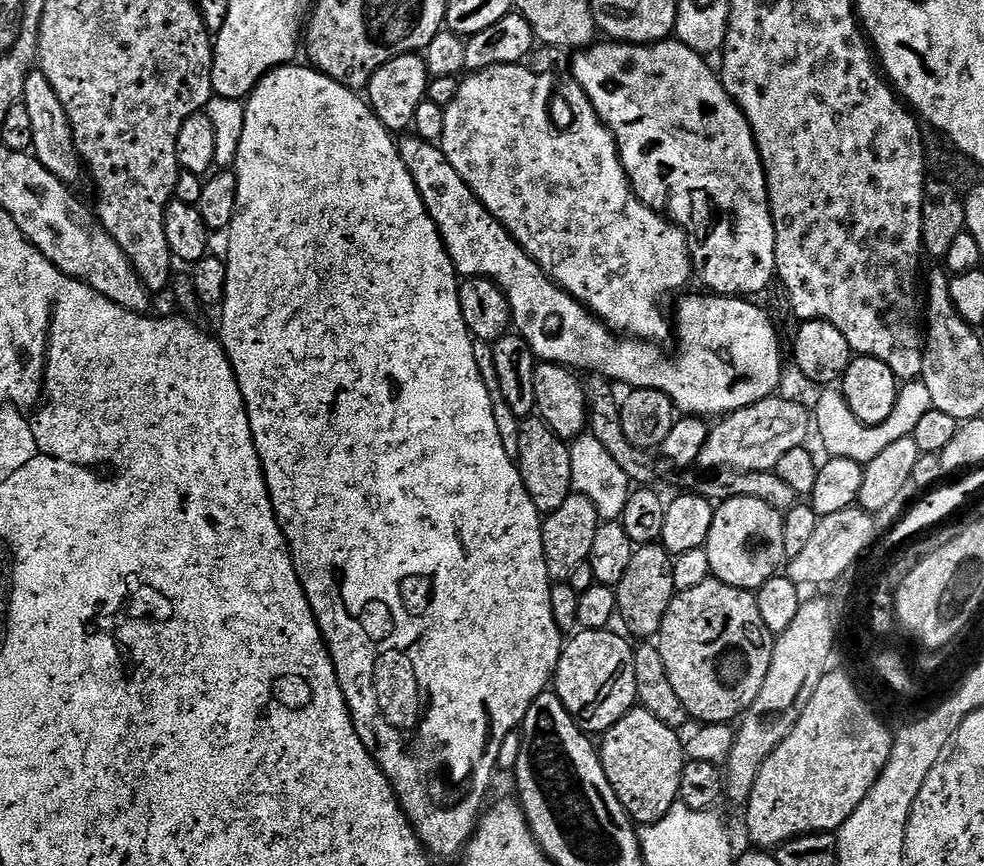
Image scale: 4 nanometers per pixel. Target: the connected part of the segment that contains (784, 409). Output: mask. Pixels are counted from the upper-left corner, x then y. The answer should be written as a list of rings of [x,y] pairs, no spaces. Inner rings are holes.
[[[776,394],[737,412],[730,412],[711,425],[705,445],[702,446],[699,467],[731,469],[733,472],[771,472],[784,454],[804,446],[809,417],[809,409],[796,401],[781,400]]]

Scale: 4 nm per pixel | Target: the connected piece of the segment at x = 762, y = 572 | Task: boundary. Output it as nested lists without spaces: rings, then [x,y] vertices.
[[[736,497],[715,509],[706,543],[711,575],[735,588],[760,589],[785,563],[782,513],[756,497]]]

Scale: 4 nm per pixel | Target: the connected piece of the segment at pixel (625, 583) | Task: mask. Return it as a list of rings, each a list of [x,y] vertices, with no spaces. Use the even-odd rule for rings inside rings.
[[[661,543],[637,547],[624,578],[616,585],[616,607],[620,622],[640,640],[655,637],[677,590],[674,586],[673,557]]]

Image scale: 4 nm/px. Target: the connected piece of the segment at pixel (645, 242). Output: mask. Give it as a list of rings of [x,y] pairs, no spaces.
[[[523,63],[498,64],[492,68],[482,69],[480,72],[473,72],[465,75],[460,84],[460,89],[452,96],[452,101],[444,108],[444,125],[438,141],[440,149],[444,151],[444,156],[458,170],[460,177],[470,186],[470,190],[480,199],[482,206],[490,210],[490,214],[500,225],[506,229],[534,258],[534,262],[543,270],[559,288],[569,292],[577,302],[583,304],[596,319],[608,325],[613,332],[623,334],[628,338],[647,340],[649,342],[665,342],[672,340],[674,336],[674,324],[671,319],[664,317],[664,312],[660,307],[664,304],[667,296],[672,296],[675,292],[683,293],[691,280],[694,280],[694,269],[692,267],[692,255],[688,253],[688,238],[683,228],[672,223],[667,215],[655,212],[653,208],[648,208],[636,197],[636,192],[628,183],[628,175],[620,161],[620,152],[616,149],[616,139],[612,137],[612,132],[600,121],[598,114],[592,105],[581,103],[580,113],[576,116],[576,132],[556,132],[552,125],[552,116],[548,113],[548,103],[552,100],[552,80],[548,76],[539,76]]]

